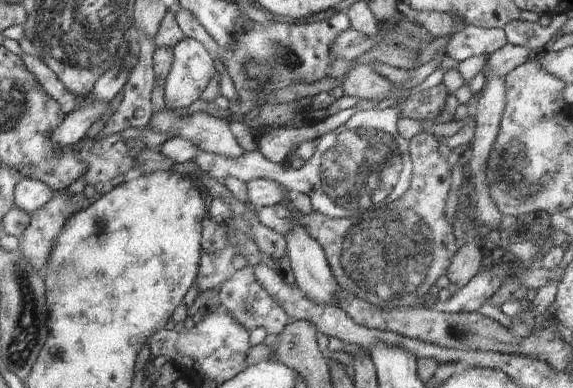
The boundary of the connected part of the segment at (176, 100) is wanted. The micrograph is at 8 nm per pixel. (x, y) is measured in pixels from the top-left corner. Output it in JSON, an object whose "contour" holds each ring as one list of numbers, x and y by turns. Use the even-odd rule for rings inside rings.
{"contour":[[183,38,174,48,174,60,164,85,167,107,185,108,200,99,216,72,209,51,200,41]]}

